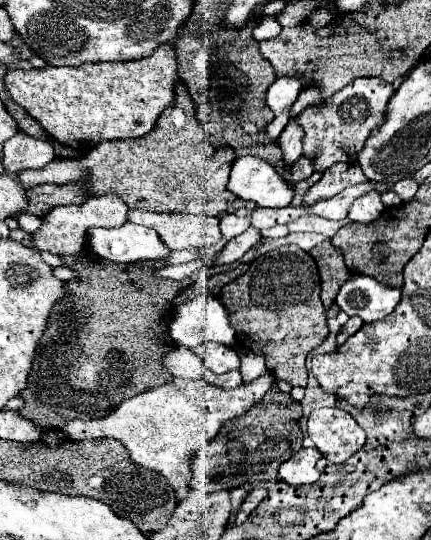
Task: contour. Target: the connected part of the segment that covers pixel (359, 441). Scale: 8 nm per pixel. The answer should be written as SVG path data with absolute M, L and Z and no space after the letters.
M318 408L308 418L308 436L330 464L342 464L366 444L366 432L340 408Z

